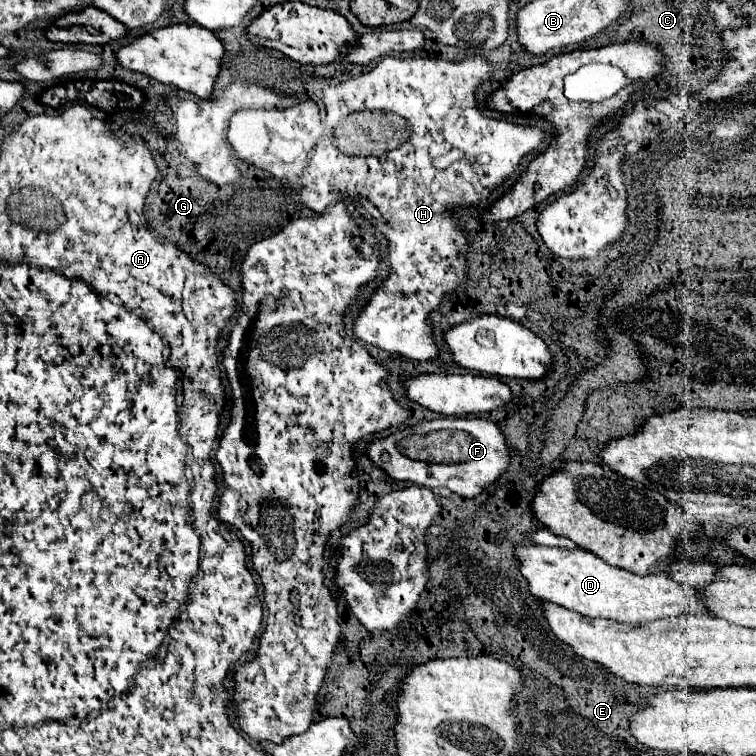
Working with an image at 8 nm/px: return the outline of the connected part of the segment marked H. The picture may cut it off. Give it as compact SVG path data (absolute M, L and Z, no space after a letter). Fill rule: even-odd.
M382 58L370 72L330 86L314 98L286 110L240 110L230 118L228 142L240 160L262 168L276 180L288 184L300 194L306 208L314 212L334 206L336 198L348 198L356 212L388 238L390 274L352 322L354 338L364 344L412 360L432 360L436 356L428 314L440 306L446 294L458 290L466 276L464 252L468 248L468 238L458 230L450 210L486 198L490 190L500 184L500 176L510 176L520 160L542 142L542 130L538 128L490 120L480 114L474 90L484 80L490 80L490 76L492 66L484 58L468 58L458 64L440 58ZM356 110L392 110L392 114L400 114L400 118L406 118L406 138L390 154L376 154L376 158L352 158L352 154L344 154L344 150L336 146L336 126L340 126L348 114L356 114ZM452 148L458 148L464 154L488 154L490 162L486 166L456 162L444 170L430 168L434 158L448 154Z

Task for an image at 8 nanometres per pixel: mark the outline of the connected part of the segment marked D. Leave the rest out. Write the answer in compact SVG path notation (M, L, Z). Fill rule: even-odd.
M546 528L528 532L528 540L536 542L530 546L516 546L514 558L520 562L520 572L528 582L528 592L536 598L550 600L558 606L574 610L588 618L610 618L616 622L640 626L656 618L670 618L680 614L706 614L698 590L688 588L686 584L674 582L666 574L648 574L638 576L622 568L608 566L598 556L570 544L568 538L550 534ZM546 544L546 546L540 546ZM566 546L566 548L550 548Z

